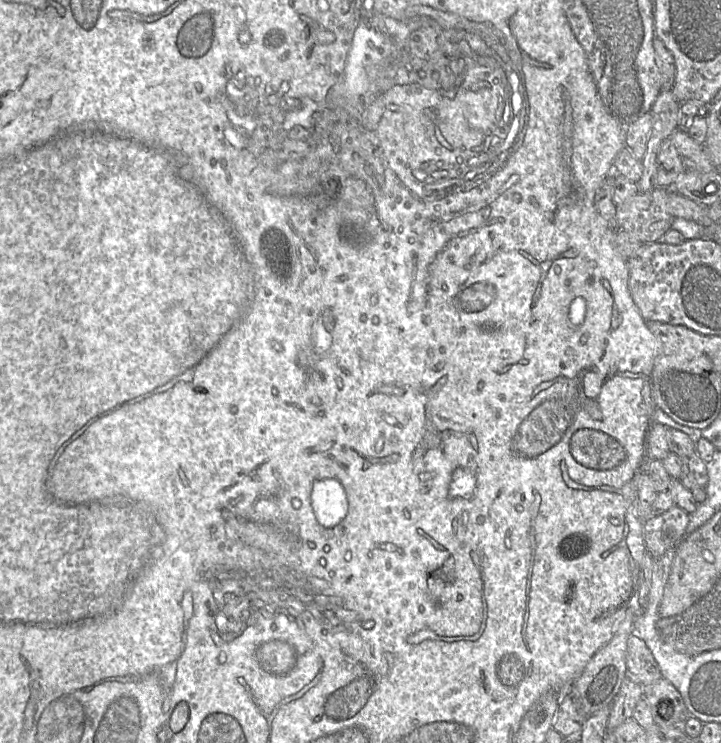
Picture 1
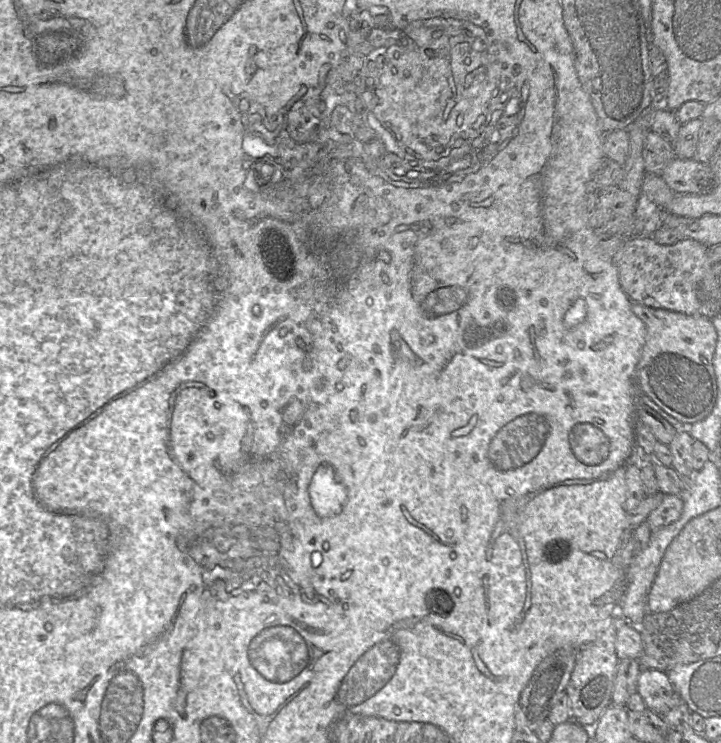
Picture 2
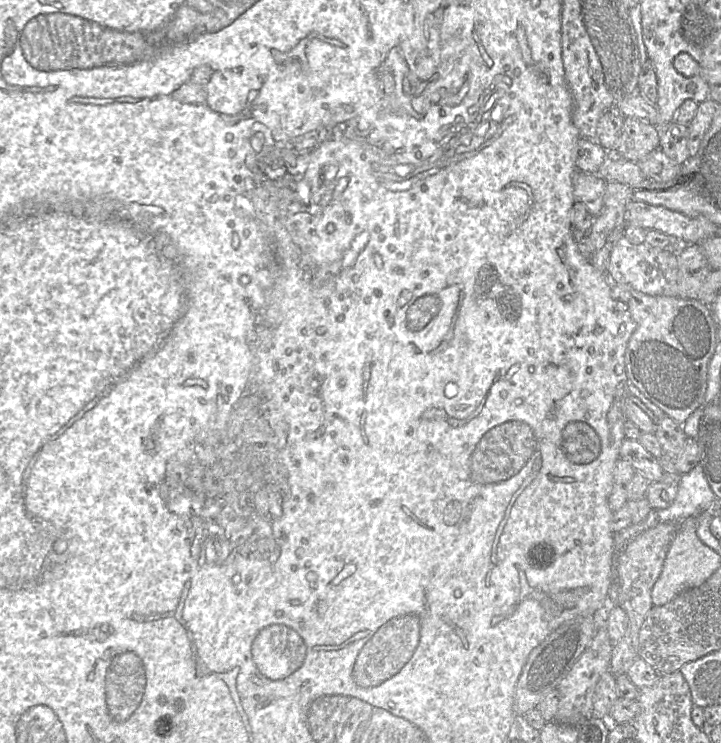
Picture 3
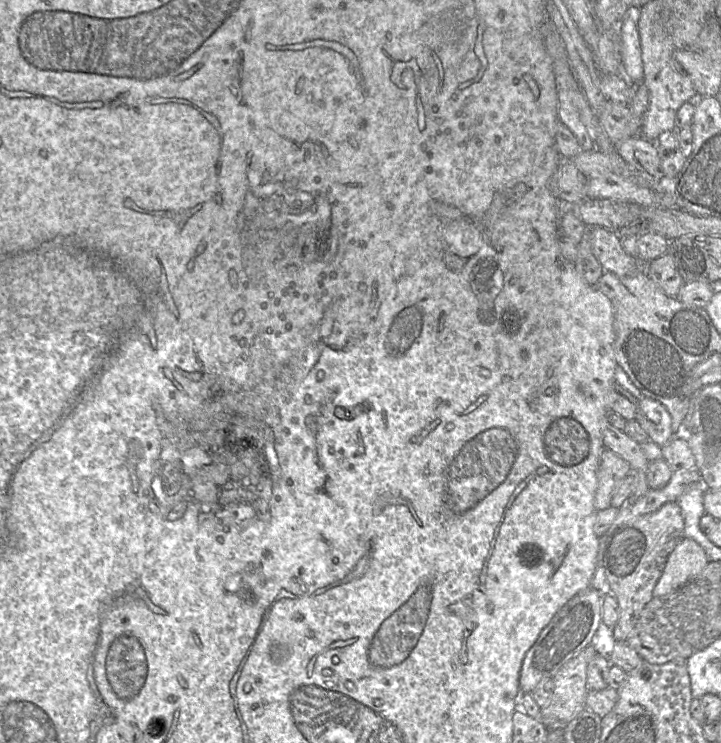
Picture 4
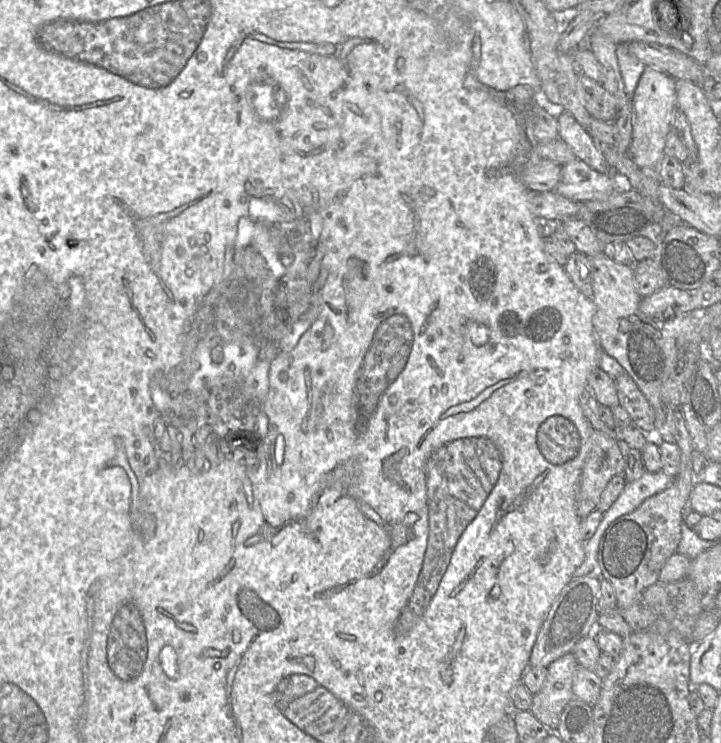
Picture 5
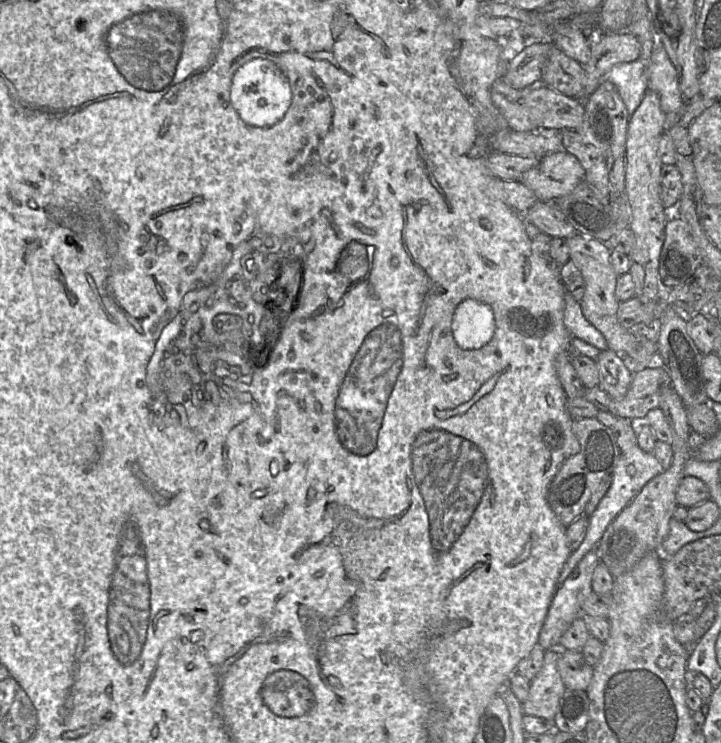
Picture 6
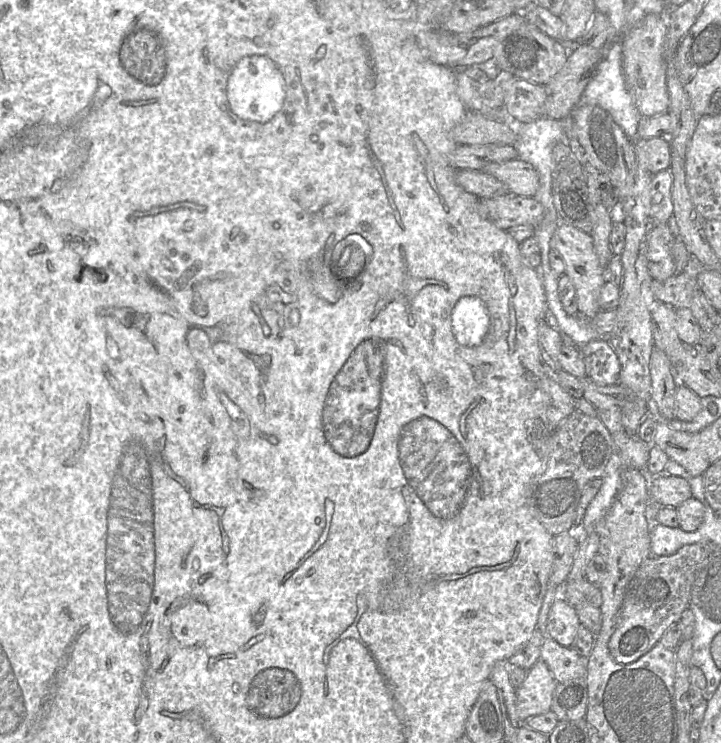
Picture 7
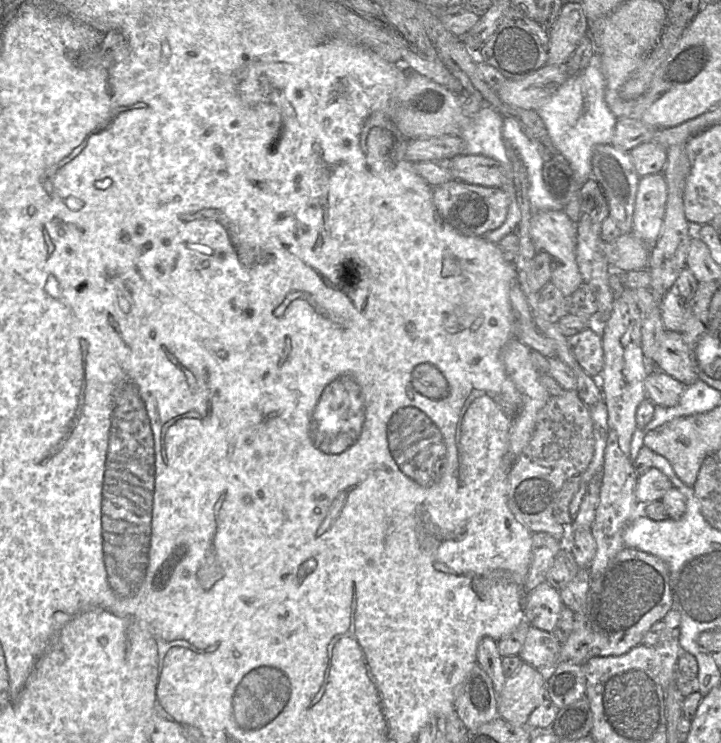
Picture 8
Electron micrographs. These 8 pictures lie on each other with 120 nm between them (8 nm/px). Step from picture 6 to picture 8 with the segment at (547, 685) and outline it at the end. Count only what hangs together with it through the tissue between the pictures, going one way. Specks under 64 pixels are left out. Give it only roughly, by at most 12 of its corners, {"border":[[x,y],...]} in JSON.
{"border":[[527,663],[505,680],[499,717],[527,727],[547,698],[546,673]]}

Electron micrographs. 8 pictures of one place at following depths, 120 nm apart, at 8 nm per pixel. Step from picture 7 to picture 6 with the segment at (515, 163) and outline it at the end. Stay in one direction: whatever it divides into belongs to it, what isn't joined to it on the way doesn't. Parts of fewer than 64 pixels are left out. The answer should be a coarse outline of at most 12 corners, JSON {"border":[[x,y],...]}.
{"border":[[567,151],[549,153],[520,182],[554,202],[585,179]]}

